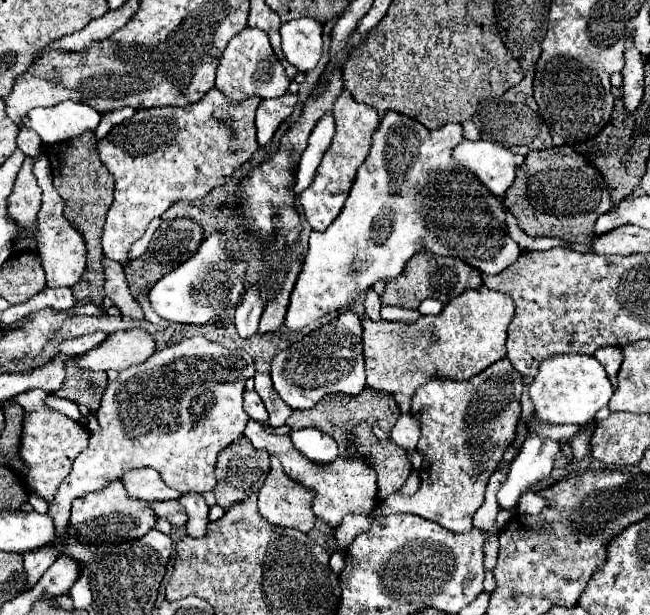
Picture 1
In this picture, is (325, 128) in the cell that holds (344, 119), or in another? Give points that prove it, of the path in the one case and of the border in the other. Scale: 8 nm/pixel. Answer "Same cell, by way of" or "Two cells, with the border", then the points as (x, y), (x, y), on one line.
Two cells, with the border (299, 196), (313, 182), (315, 172), (317, 172), (325, 152), (331, 146), (333, 136), (335, 136), (335, 118), (333, 113)

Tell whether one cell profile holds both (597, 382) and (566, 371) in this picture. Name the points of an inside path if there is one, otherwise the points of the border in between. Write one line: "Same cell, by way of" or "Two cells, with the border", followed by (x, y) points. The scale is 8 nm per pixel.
Same cell, by way of (580, 379)

